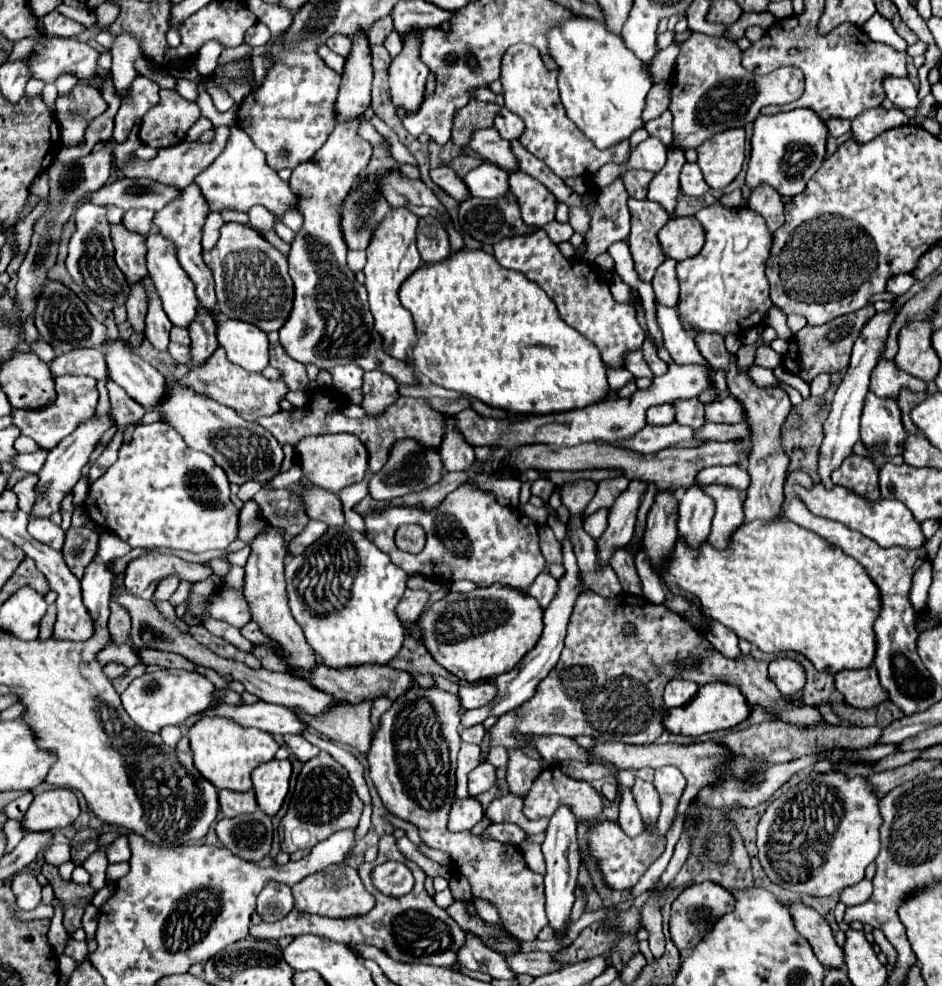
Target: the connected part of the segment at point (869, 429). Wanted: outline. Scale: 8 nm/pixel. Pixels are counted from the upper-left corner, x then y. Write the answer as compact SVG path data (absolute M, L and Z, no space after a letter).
M869 390L861 412L861 440L867 448L879 448L885 454L897 456L903 452L907 432L901 422L897 400L873 396Z

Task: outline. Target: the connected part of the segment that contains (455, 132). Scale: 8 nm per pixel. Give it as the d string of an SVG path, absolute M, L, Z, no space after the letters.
M475 98L467 106L459 108L453 116L453 130L451 130L453 144L465 148L471 136L471 128L493 126L493 116L497 114L497 108L499 106L493 102L479 102Z

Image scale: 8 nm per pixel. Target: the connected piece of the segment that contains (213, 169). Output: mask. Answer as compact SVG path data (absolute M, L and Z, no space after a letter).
M235 124L231 126L229 144L221 152L221 156L217 156L215 162L205 172L201 172L201 176L197 176L197 184L201 186L201 192L213 212L221 212L227 208L235 212L247 212L251 206L261 204L269 212L283 216L283 212L297 208L295 192L277 176L275 170L267 166L265 154Z

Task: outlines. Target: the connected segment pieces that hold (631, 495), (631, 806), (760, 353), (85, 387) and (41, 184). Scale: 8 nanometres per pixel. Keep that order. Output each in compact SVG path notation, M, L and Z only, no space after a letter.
M631 480L627 490L621 492L615 498L613 506L609 508L609 526L603 532L601 540L597 540L597 548L599 548L599 556L603 564L609 564L609 556L613 548L625 546L627 542L631 542L635 534L637 510L639 510L643 494L647 492L647 486L649 484L643 480Z
M619 784L621 788L621 806L619 806L619 824L623 828L623 832L627 836L637 836L641 834L645 828L643 828L643 820L641 820L641 814L639 814L639 808L635 804L635 798L631 794L631 788L629 786L623 786Z
M761 346L761 348L755 350L755 362L753 364L775 370L777 366L781 366L781 354L777 354L775 350L771 350L769 346Z
M71 374L55 376L55 392L57 392L55 402L45 408L39 408L39 410L13 408L11 410L13 426L17 426L21 434L29 434L45 450L53 450L65 436L69 436L69 432L73 432L73 428L77 428L81 420L87 420L89 416L93 416L97 398L99 398L95 388L95 378L91 376L71 376Z
M45 172L41 176L37 176L37 180L33 180L29 190L31 190L31 194L37 194L43 200L49 194L49 176Z

